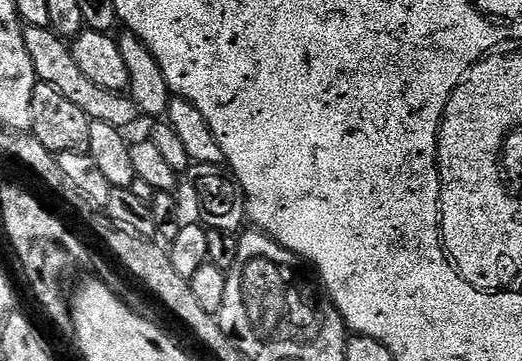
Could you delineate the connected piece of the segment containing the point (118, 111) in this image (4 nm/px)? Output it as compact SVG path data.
M25 27L25 40L27 41L27 51L31 53L31 63L35 65L35 73L40 82L47 85L55 85L59 93L64 93L87 117L93 121L104 121L107 125L115 125L122 129L129 129L136 119L139 119L139 110L133 99L128 94L105 89L103 85L95 85L91 77L75 65L73 48L61 36L53 32L53 28L47 27Z

